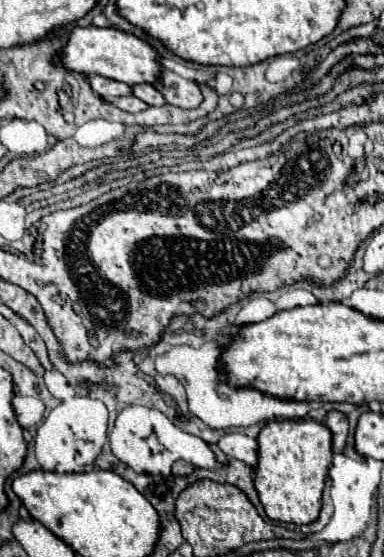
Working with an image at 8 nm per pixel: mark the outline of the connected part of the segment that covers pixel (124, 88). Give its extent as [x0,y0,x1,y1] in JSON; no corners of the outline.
[88,76,132,102]

